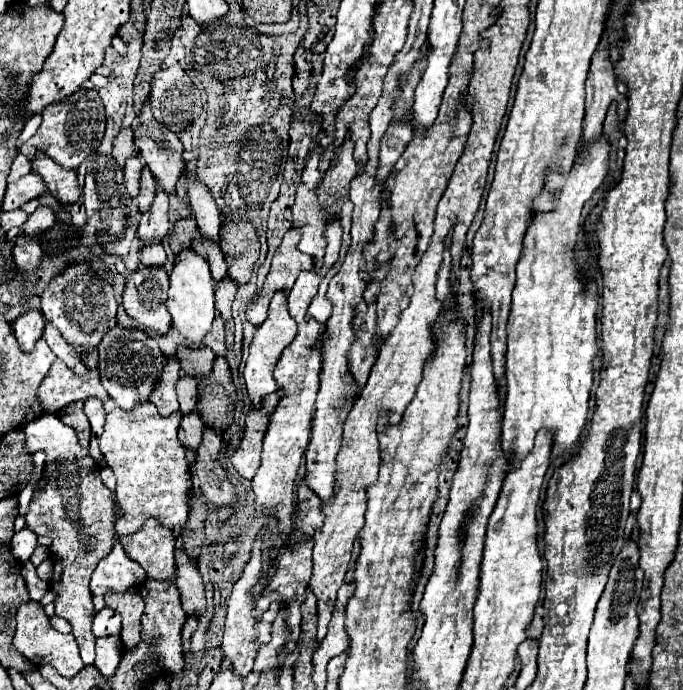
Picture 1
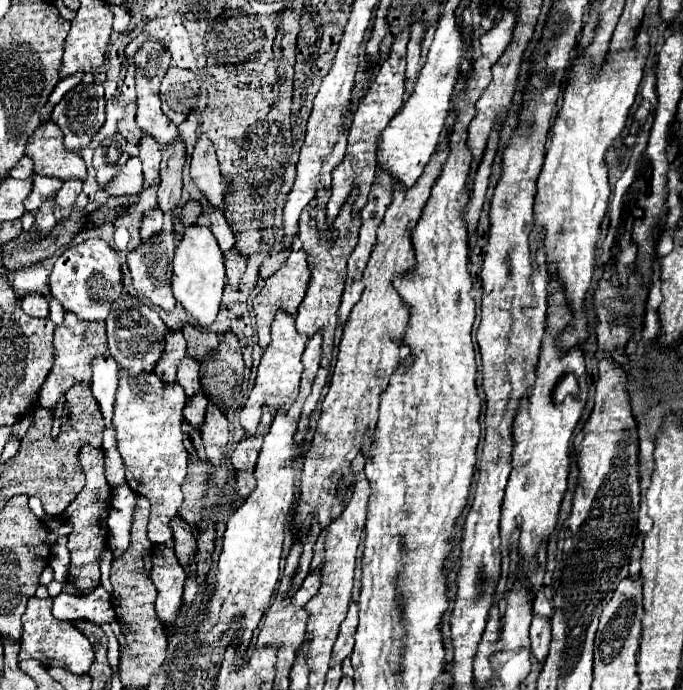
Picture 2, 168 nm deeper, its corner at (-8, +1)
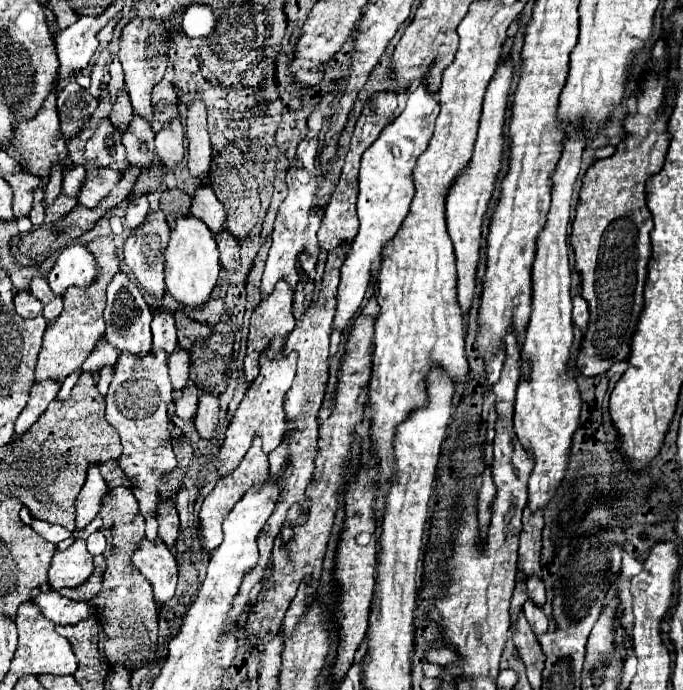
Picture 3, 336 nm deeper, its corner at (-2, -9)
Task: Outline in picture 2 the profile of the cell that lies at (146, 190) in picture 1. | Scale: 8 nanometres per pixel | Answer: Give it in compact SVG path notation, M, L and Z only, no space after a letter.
M142 134L138 144L138 158L142 160L142 172L144 172L144 184L154 186L158 182L158 166L160 166L160 144L150 136Z

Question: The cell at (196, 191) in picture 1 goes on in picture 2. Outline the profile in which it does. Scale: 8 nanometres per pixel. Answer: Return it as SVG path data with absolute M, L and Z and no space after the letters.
M202 134L198 138L196 148L192 152L190 176L196 182L196 186L202 190L206 200L212 202L212 206L216 206L216 208L222 206L226 184L224 184L224 178L218 168L214 146L206 134Z

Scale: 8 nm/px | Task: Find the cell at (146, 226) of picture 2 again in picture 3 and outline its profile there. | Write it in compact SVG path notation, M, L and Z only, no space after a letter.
M140 196L136 200L130 200L128 206L126 206L126 226L130 230L136 230L150 214L150 204L148 204L148 198L146 196Z

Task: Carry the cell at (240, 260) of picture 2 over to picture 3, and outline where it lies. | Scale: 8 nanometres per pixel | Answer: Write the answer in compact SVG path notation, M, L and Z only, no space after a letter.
M222 232L222 236L218 236L216 240L218 240L220 262L222 262L224 270L234 272L238 268L236 262L240 262L240 244L238 244L238 240L234 240L234 236L230 236L228 232Z

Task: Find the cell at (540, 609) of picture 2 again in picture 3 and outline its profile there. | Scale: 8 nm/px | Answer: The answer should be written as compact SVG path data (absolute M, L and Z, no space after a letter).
M534 576L534 580L526 582L526 588L528 588L528 600L532 600L536 606L544 606L544 602L546 602L544 582Z

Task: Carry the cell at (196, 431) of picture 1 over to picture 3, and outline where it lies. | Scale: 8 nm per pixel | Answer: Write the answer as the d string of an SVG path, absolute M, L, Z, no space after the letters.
M188 384L182 390L182 396L176 400L176 414L182 420L194 420L196 416L196 408L198 408L198 400L200 400L200 392L198 388L194 388L194 384Z

